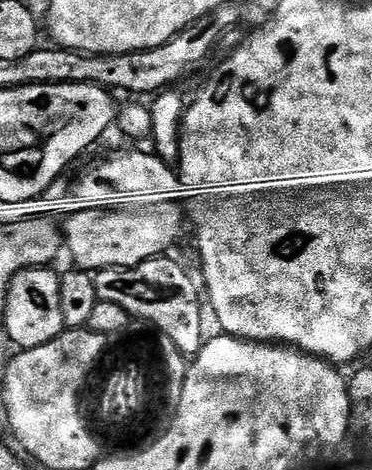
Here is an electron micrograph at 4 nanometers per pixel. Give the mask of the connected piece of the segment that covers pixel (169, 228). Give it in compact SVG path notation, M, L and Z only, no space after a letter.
M154 152L115 153L108 161L99 161L75 181L75 201L67 205L65 249L75 256L74 264L88 271L112 265L136 265L148 257L160 256L179 237L181 186L172 166L158 160Z

